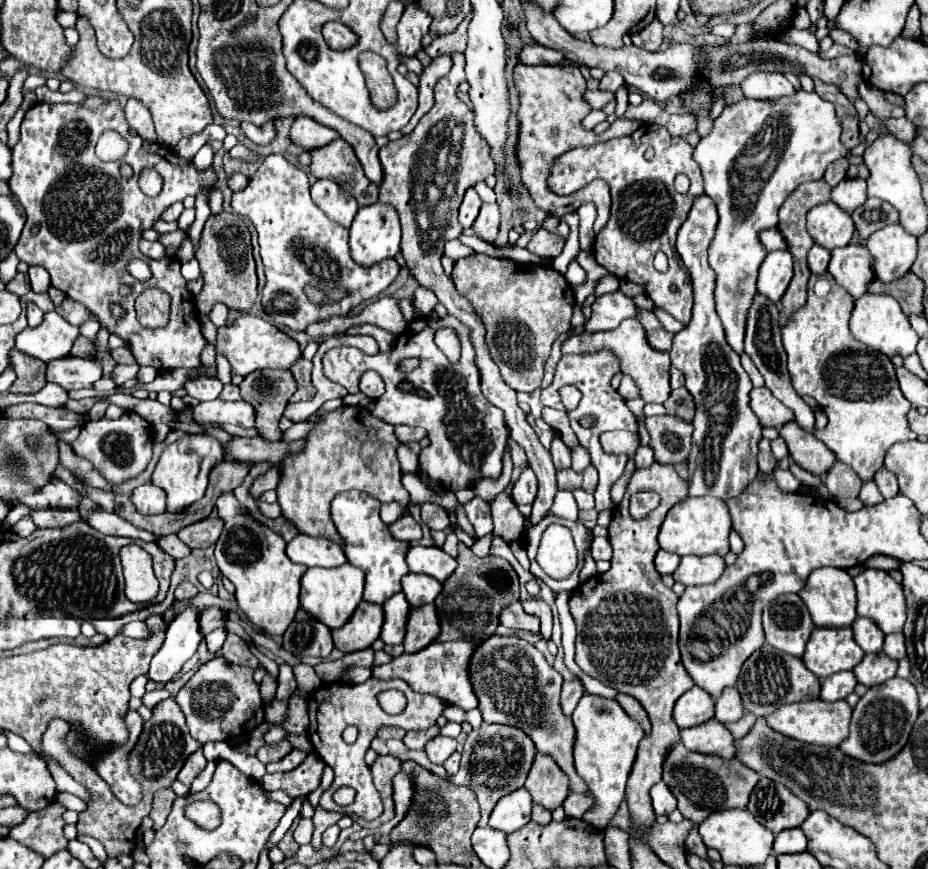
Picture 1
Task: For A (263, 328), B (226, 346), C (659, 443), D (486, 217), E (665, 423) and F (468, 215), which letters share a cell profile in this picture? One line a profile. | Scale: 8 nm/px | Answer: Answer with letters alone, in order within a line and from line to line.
A B
C E
D
F

